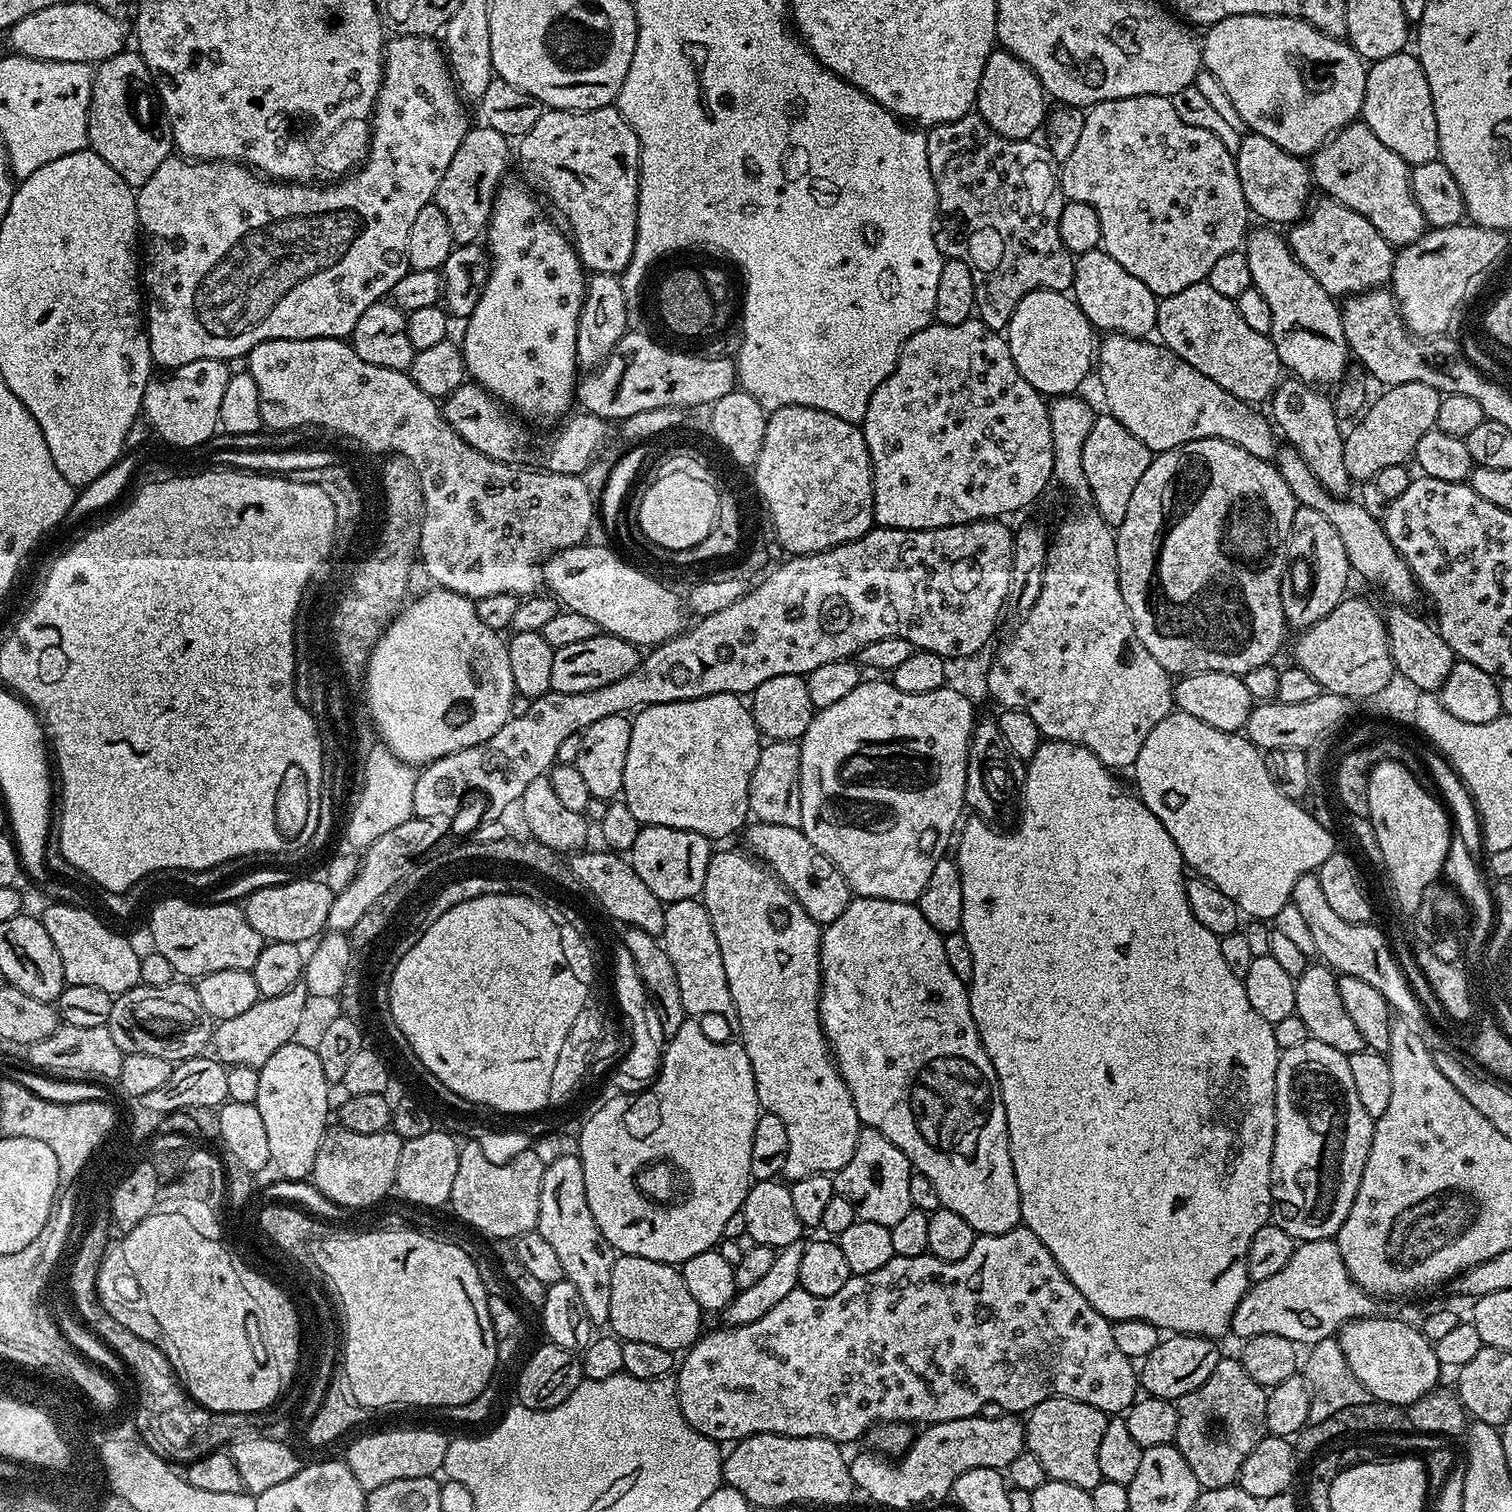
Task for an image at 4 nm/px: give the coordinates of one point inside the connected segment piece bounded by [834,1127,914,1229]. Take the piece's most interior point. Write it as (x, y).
(882, 1173)

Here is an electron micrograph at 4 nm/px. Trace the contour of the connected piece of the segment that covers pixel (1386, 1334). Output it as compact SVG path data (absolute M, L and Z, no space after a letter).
M1380 1315L1363 1316L1361 1320L1351 1320L1340 1327L1338 1339L1342 1346L1342 1354L1346 1354L1346 1362L1354 1378L1362 1382L1362 1386L1373 1401L1381 1404L1412 1405L1441 1383L1439 1380L1442 1365L1438 1362L1433 1341L1427 1340L1417 1325L1415 1328L1404 1320L1391 1320L1388 1316Z

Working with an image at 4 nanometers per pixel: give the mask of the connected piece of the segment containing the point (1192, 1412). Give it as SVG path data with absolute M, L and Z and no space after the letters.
M1221 1358L1202 1386L1175 1401L1178 1430L1174 1443L1182 1458L1186 1458L1190 1470L1194 1470L1194 1478L1198 1478L1201 1489L1227 1488L1237 1483L1242 1462L1246 1462L1250 1450L1254 1450L1254 1446L1265 1435L1267 1401L1266 1388L1256 1382L1236 1358Z

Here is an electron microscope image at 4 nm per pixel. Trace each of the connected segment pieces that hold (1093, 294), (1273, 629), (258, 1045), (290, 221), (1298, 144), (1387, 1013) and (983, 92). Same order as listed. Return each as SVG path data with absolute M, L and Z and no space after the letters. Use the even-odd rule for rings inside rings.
M1103 247L1095 248L1089 252L1079 253L1075 257L1076 269L1070 289L1076 305L1086 314L1092 323L1093 329L1105 328L1105 333L1120 332L1123 336L1149 335L1156 326L1156 305L1158 297L1146 286L1130 274L1119 262L1114 262L1110 254L1106 254Z
M1206 438L1186 442L1177 448L1153 455L1146 474L1138 481L1134 495L1130 497L1130 506L1126 506L1126 518L1118 525L1116 532L1116 557L1118 558L1118 578L1122 598L1126 598L1126 606L1130 610L1130 618L1134 622L1134 630L1154 654L1158 666L1162 666L1170 674L1187 674L1189 672L1221 672L1243 678L1250 670L1258 670L1258 666L1273 663L1284 644L1286 621L1284 618L1285 593L1280 592L1284 584L1284 555L1290 552L1292 523L1297 510L1294 494L1290 494L1290 486L1282 478L1275 463L1254 458L1242 446L1234 446L1218 438Z
M298 983L286 990L286 994L265 996L257 1000L254 1006L250 1006L250 1010L245 1010L234 1018L219 1021L212 1029L210 1045L215 1059L225 1066L259 1070L277 1050L282 1050L282 1046L295 1041L302 1019L302 1009L308 998L308 989L303 983Z
M393 35L384 46L384 77L378 90L376 107L370 117L368 155L355 174L327 186L305 186L300 182L272 182L269 183L269 188L248 188L250 172L243 164L230 160L189 162L176 154L167 156L162 166L158 166L158 170L146 179L145 184L135 189L136 217L143 235L148 235L148 256L146 252L142 284L146 289L146 331L153 365L157 369L167 370L199 360L233 362L232 360L238 359L239 356L240 359L247 357L248 351L254 346L271 340L339 340L351 337L354 326L358 326L358 318L362 318L362 314L366 314L370 306L381 303L391 293L398 278L402 278L410 271L410 226L414 226L418 210L435 201L438 182L442 182L442 174L446 174L446 169L450 167L450 158L454 158L462 138L470 127L470 120L464 117L464 108L460 103L462 97L453 85L452 73L448 70L443 47L430 36Z
M1231 16L1222 22L1211 25L1208 32L1202 36L1202 64L1203 67L1218 80L1222 89L1226 92L1238 114L1242 116L1249 132L1262 134L1262 138L1270 138L1274 146L1282 146L1284 152L1289 152L1291 156L1301 158L1311 157L1312 153L1324 143L1325 140L1336 135L1340 129L1345 128L1347 124L1353 123L1360 116L1362 102L1366 94L1366 74L1368 69L1366 62L1355 52L1351 44L1343 39L1327 36L1322 30L1310 26L1304 20L1299 20L1293 16Z
M1337 975L1336 993L1338 998L1342 998L1342 1007L1346 1009L1346 1014L1350 1014L1354 1026L1358 1026L1358 1034L1362 1034L1364 1039L1364 1049L1361 1052L1347 1053L1350 1074L1358 1098L1362 1101L1366 1114L1370 1114L1373 1118L1381 1116L1386 1111L1387 1104L1390 1103L1390 1066L1385 1053L1390 1046L1390 1028L1394 1019L1393 1008L1378 990L1364 982L1361 977ZM1371 1048L1376 1052L1371 1052Z
M994 50L988 56L982 70L982 82L974 105L975 111L1000 136L1011 140L1026 140L1035 137L1045 127L1046 93L1042 82L1017 56L1003 50Z

